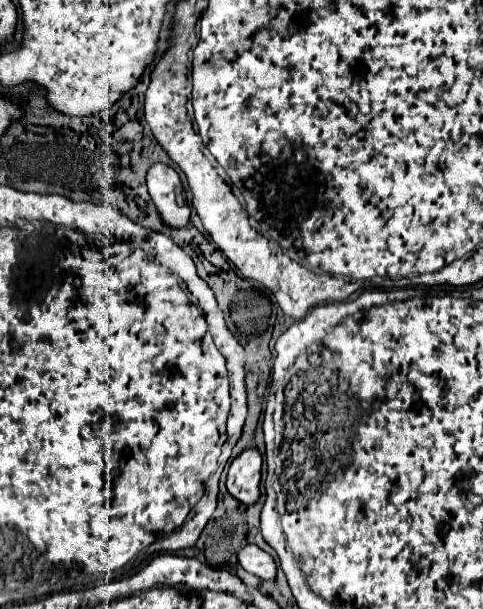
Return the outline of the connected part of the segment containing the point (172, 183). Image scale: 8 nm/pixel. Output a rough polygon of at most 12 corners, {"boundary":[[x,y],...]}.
{"boundary":[[153,163],[147,187],[161,219],[189,223],[189,205],[173,167]]}

